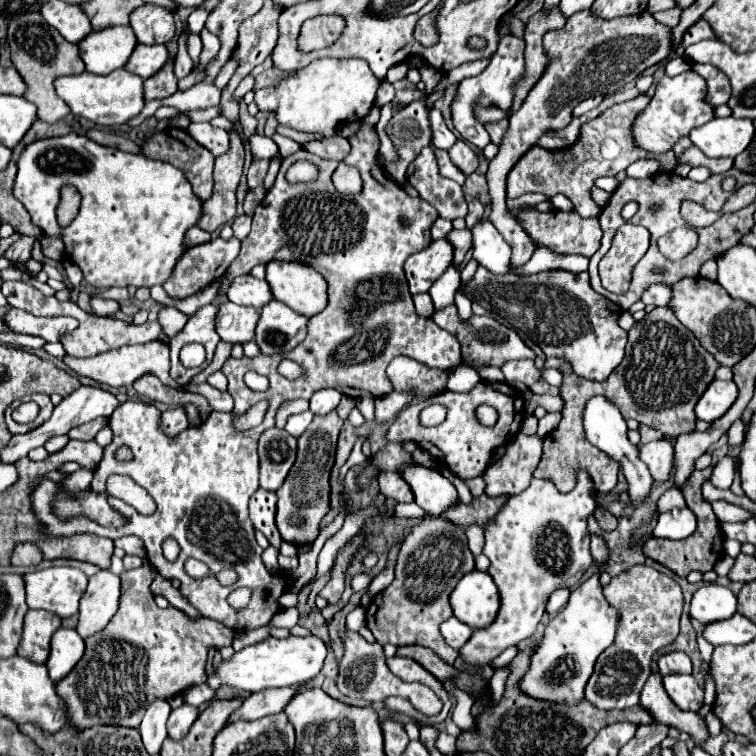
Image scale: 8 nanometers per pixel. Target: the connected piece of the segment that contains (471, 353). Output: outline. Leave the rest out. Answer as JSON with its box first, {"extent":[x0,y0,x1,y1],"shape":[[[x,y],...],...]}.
{"extent":[432,305,534,369],"shape":[[[448,305],[442,311],[436,311],[432,315],[432,319],[446,331],[452,331],[462,347],[462,363],[470,365],[472,369],[480,369],[480,367],[502,367],[508,361],[514,359],[534,359],[534,351],[530,347],[526,347],[526,343],[518,337],[518,333],[514,329],[508,329],[504,325],[500,325],[496,319],[492,319],[490,315],[472,315],[468,321],[462,321],[458,317],[458,309],[456,305]]]}

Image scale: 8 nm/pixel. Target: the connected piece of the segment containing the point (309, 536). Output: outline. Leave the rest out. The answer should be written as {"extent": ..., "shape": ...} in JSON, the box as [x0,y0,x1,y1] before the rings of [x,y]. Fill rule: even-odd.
{"extent":[276,411,342,545],"shape":[[[330,411],[328,415],[316,415],[314,421],[308,425],[304,435],[298,439],[298,459],[288,473],[288,479],[276,491],[278,495],[278,511],[276,511],[276,525],[284,541],[292,545],[302,545],[308,541],[314,541],[318,537],[318,523],[328,513],[328,495],[330,495],[330,469],[334,465],[334,453],[336,453],[336,439],[342,427],[342,419],[336,415],[336,411]],[[296,513],[306,519],[304,527],[292,527],[288,523],[288,517]]]}

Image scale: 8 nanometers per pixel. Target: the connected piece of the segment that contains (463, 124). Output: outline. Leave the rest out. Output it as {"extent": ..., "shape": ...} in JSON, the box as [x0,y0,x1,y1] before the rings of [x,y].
{"extent":[452,35,526,149],"shape":[[[504,35],[502,41],[500,41],[500,47],[496,51],[496,55],[490,59],[490,65],[482,73],[460,81],[456,97],[454,97],[454,103],[452,103],[452,121],[454,121],[454,129],[468,143],[484,149],[486,143],[490,141],[490,135],[486,133],[484,125],[476,117],[476,105],[494,105],[498,109],[508,109],[510,107],[510,103],[512,103],[510,85],[516,79],[520,79],[520,75],[524,71],[524,55],[522,55],[524,47],[526,47],[524,39],[514,37],[514,35]]]}

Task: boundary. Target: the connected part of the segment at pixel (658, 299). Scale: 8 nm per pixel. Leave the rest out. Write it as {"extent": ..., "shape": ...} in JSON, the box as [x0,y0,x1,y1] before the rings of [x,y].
{"extent":[642,287,672,305],"shape":[[[650,287],[648,291],[644,291],[642,301],[646,305],[668,305],[672,301],[672,287]]]}

